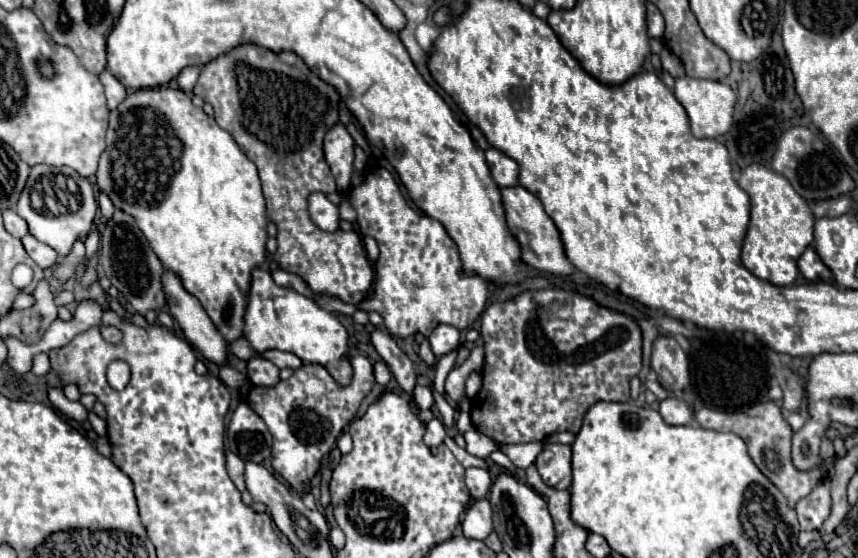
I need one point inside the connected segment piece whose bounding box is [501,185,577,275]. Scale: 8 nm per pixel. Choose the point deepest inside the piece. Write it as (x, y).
(539, 238)

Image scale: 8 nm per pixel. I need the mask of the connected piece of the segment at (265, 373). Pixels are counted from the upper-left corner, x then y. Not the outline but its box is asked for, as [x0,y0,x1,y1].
[247,357,279,387]

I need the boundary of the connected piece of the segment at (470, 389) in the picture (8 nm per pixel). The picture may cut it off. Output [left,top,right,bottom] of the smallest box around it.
[465,371,481,397]

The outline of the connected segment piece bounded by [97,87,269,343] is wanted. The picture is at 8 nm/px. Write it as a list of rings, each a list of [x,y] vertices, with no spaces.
[[[155,87],[155,89],[139,89],[133,91],[131,95],[125,97],[125,101],[119,103],[117,109],[111,111],[109,117],[109,129],[107,129],[107,147],[99,159],[99,169],[97,169],[97,187],[109,195],[109,199],[113,201],[113,205],[117,209],[121,209],[123,213],[135,217],[139,229],[143,231],[143,235],[147,237],[151,249],[155,249],[155,255],[159,257],[159,261],[163,263],[163,267],[167,271],[173,271],[179,279],[181,285],[187,293],[191,293],[193,297],[199,299],[199,303],[203,305],[203,309],[207,311],[207,315],[211,317],[211,321],[215,323],[217,331],[227,339],[227,343],[239,339],[243,335],[243,315],[247,309],[247,297],[249,297],[249,289],[251,289],[251,271],[259,265],[263,265],[265,257],[267,257],[267,211],[265,211],[265,199],[261,193],[261,185],[259,185],[259,175],[257,175],[257,167],[253,161],[249,161],[245,157],[245,153],[239,149],[239,145],[235,143],[235,139],[221,129],[213,117],[209,117],[203,109],[195,107],[191,103],[191,97],[187,93],[183,93],[181,89],[169,89],[169,87]]]

